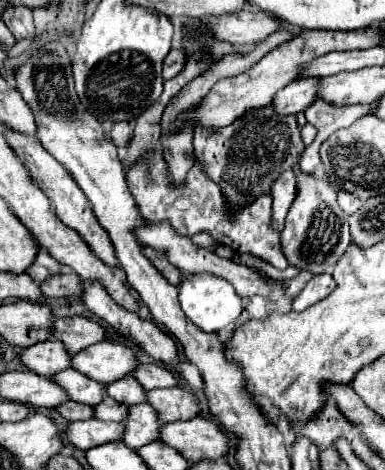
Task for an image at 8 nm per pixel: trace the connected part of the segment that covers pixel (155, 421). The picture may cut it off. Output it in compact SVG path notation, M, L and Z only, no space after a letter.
M147 403L133 405L131 417L125 421L123 443L131 449L137 449L137 447L143 447L147 443L159 441L161 427L163 427L163 423L159 421L159 415L151 405L147 405Z

